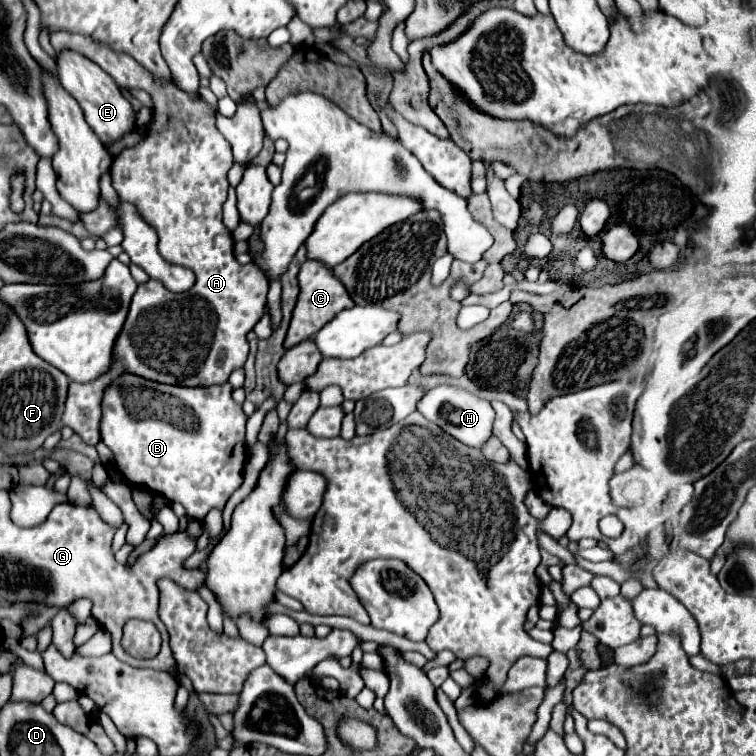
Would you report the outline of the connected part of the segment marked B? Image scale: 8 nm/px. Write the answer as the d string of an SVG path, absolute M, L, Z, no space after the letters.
M124 373L108 385L102 397L100 435L114 453L120 475L130 485L148 487L150 491L164 495L168 501L182 503L192 519L206 517L212 507L224 509L230 495L242 485L242 469L246 461L244 425L246 415L242 413L242 405L234 403L232 387L228 383L192 389Z

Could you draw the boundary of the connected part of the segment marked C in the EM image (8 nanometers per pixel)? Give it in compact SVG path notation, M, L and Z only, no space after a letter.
M308 259L300 267L298 285L300 285L300 293L298 293L296 307L292 311L292 321L290 321L286 339L284 339L284 349L290 349L290 347L310 339L314 333L318 333L318 329L322 329L340 311L344 311L348 307L354 307L354 301L346 293L344 285L340 281L336 281L336 277L332 277L332 271L328 267L324 267L322 263L318 263L318 261Z

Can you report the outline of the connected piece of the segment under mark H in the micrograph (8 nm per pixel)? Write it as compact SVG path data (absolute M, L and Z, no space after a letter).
M440 385L440 387L432 389L430 393L426 393L420 399L418 411L424 417L428 417L428 421L434 421L446 433L450 433L454 439L462 441L468 447L482 449L484 443L492 437L492 423L494 423L494 409L492 409L492 405L486 399L480 399L480 397L460 389L460 387Z

